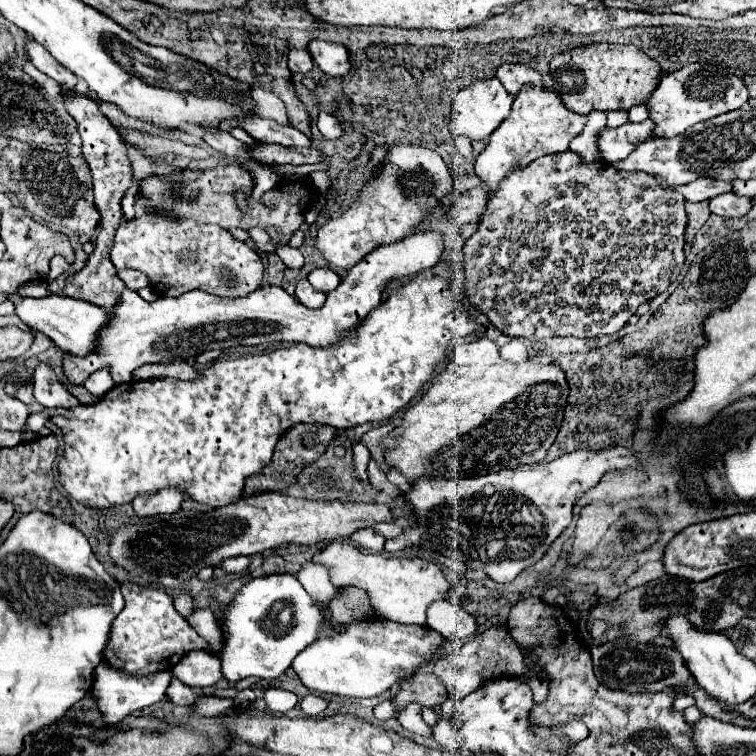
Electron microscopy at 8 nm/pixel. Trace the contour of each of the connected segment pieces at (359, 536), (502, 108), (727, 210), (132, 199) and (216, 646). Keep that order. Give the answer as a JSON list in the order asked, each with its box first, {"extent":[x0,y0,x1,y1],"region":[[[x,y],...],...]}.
[{"extent":[351,528,385,552],"region":[[[363,528],[363,530],[355,532],[351,536],[351,540],[357,546],[361,546],[365,550],[375,550],[375,552],[381,552],[383,550],[383,544],[385,544],[385,538],[381,534],[377,534],[375,530],[371,530],[371,528]]]},{"extent":[449,78,513,142],"region":[[[497,78],[491,80],[477,80],[467,88],[461,88],[455,98],[453,98],[453,106],[451,106],[451,122],[449,122],[449,130],[453,136],[467,136],[471,142],[473,140],[485,140],[491,136],[491,132],[507,118],[507,114],[511,112],[511,104],[513,104],[513,96],[509,96],[509,92],[505,92],[503,84]]]},{"extent":[709,194,751,218],"region":[[[721,194],[709,200],[709,208],[713,214],[723,218],[739,218],[751,210],[751,198],[743,198],[737,194]]]},{"extent":[123,186,139,222],"region":[[[131,186],[129,188],[129,192],[125,194],[125,198],[123,198],[123,218],[125,218],[125,222],[129,222],[129,220],[133,220],[133,218],[137,218],[139,216],[139,212],[137,212],[137,196],[135,196],[135,186]]]},{"extent":[187,608,223,654],"region":[[[193,608],[193,612],[187,616],[187,622],[191,624],[191,628],[203,636],[217,654],[221,654],[223,650],[223,632],[217,626],[217,620],[213,616],[213,612],[209,612],[209,608]]]}]

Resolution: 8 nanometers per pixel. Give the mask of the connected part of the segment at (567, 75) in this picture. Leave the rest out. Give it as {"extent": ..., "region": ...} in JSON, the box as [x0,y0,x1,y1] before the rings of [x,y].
{"extent":[551,44,663,116],"region":[[[591,44],[573,48],[569,52],[557,54],[551,60],[553,90],[561,96],[563,104],[587,116],[593,110],[629,110],[643,104],[659,86],[663,70],[659,62],[649,58],[635,46],[613,46],[613,44]]]}

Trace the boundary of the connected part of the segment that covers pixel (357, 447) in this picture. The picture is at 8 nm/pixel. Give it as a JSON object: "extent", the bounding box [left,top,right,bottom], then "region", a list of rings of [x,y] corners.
{"extent":[353,442,370,483],"region":[[[360,442],[353,444],[353,463],[357,478],[364,483],[369,483],[367,467],[370,459],[368,449]]]}

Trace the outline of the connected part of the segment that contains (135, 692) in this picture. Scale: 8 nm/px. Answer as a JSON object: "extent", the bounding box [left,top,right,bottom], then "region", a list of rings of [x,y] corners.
{"extent":[91,664,171,726],"region":[[[99,664],[95,670],[93,670],[93,686],[91,686],[91,694],[95,696],[97,700],[97,708],[103,716],[103,724],[107,726],[115,726],[119,724],[127,714],[135,712],[135,710],[141,710],[145,706],[151,706],[159,700],[163,700],[165,696],[165,690],[171,682],[171,672],[155,672],[155,674],[149,674],[149,676],[131,676],[131,674],[123,674],[119,670],[113,670],[111,666],[107,664]]]}

